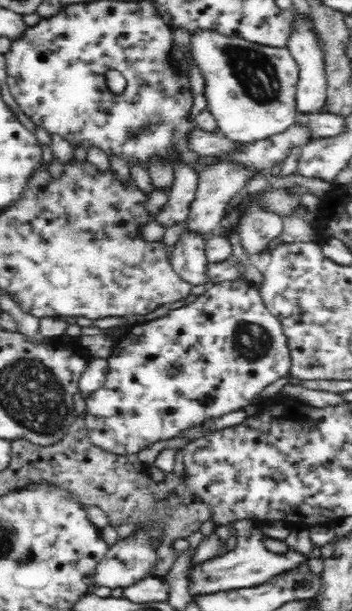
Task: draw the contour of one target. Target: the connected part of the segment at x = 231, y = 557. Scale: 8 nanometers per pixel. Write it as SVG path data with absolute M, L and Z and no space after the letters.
M236 520L232 523L237 530L238 540L234 550L226 551L224 556L207 561L190 571L190 595L196 593L214 592L240 587L253 587L268 582L274 576L292 568L306 564L309 560L306 554L298 550L286 549L284 554L277 554L264 547L263 534L255 520Z

